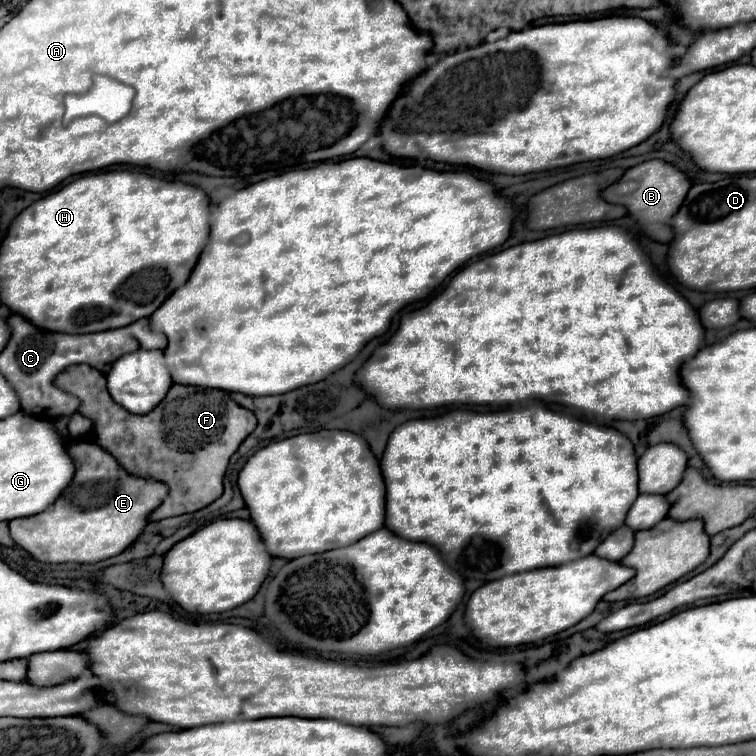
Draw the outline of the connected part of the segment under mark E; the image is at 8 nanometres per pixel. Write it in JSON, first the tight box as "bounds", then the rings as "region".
{"bounds":[8,444,166,564],"region":[[[68,444],[76,472],[60,498],[40,514],[8,522],[12,540],[34,560],[48,564],[96,564],[124,552],[148,524],[148,514],[166,498],[166,484],[130,476],[96,444]]]}

